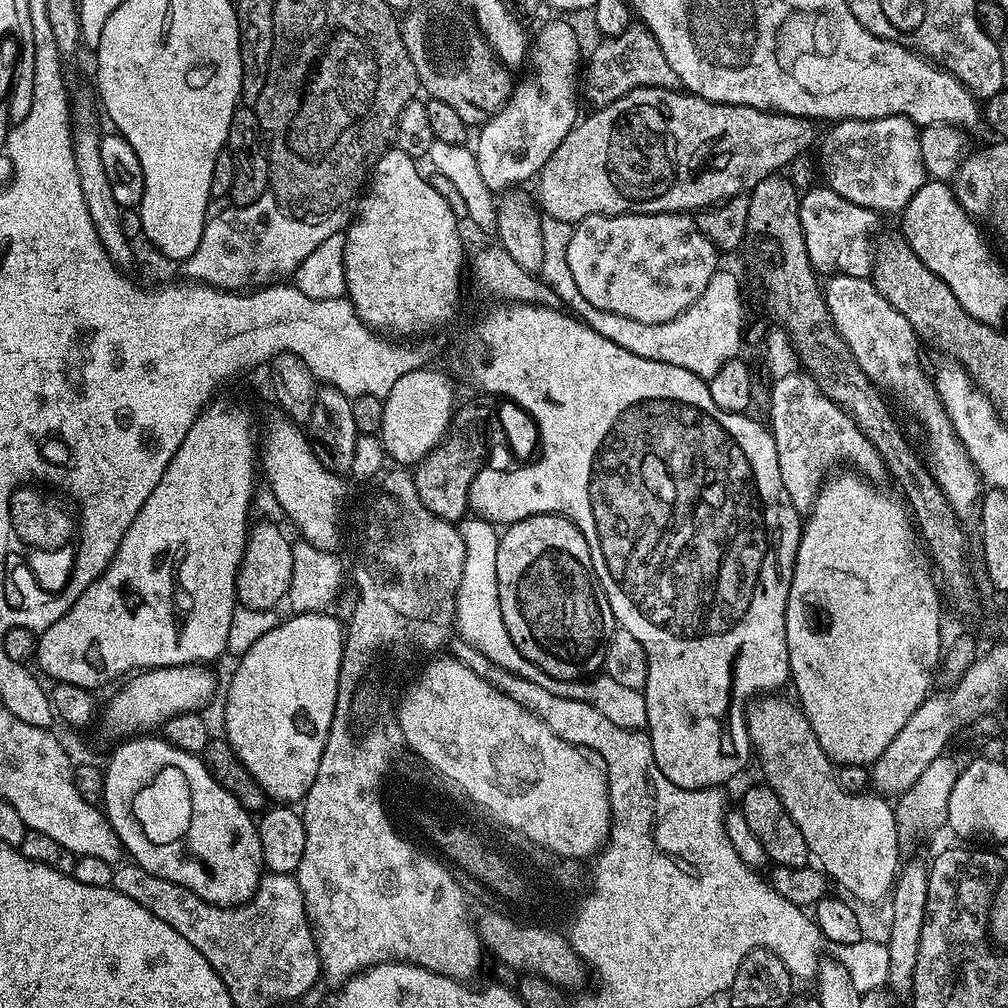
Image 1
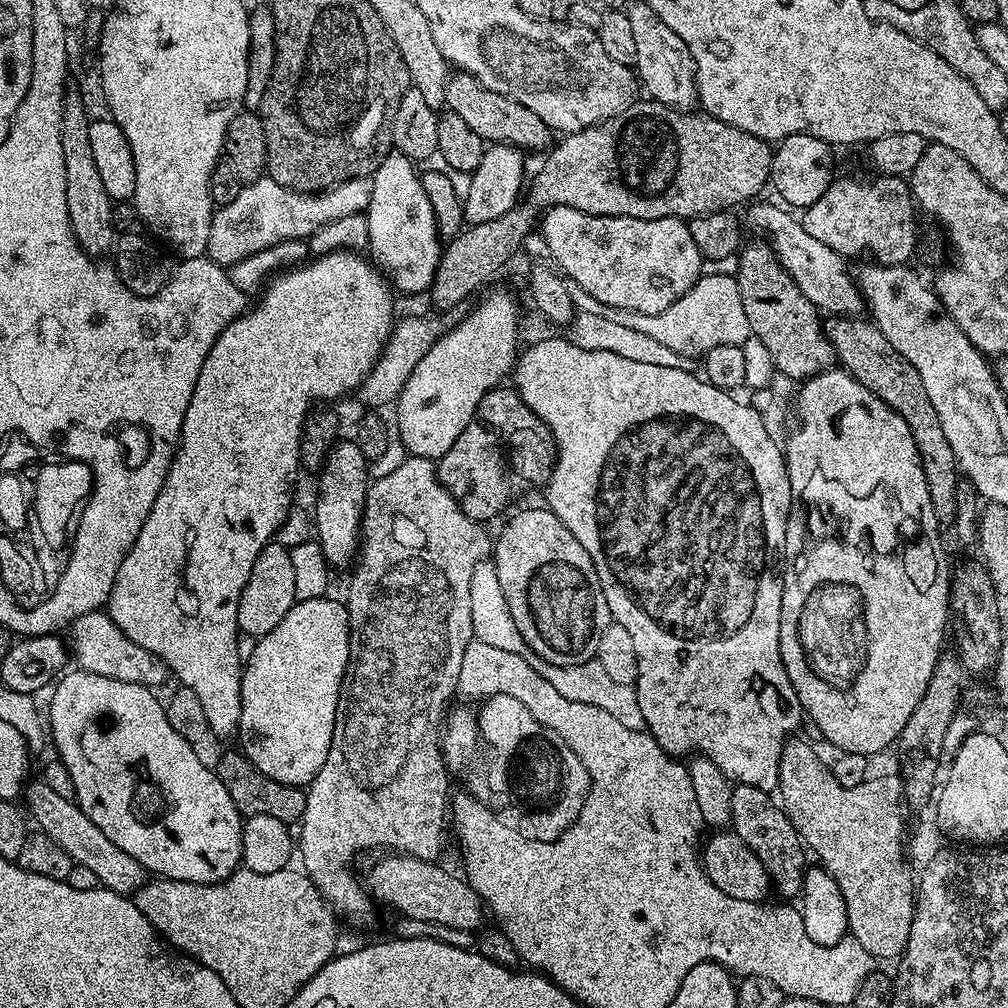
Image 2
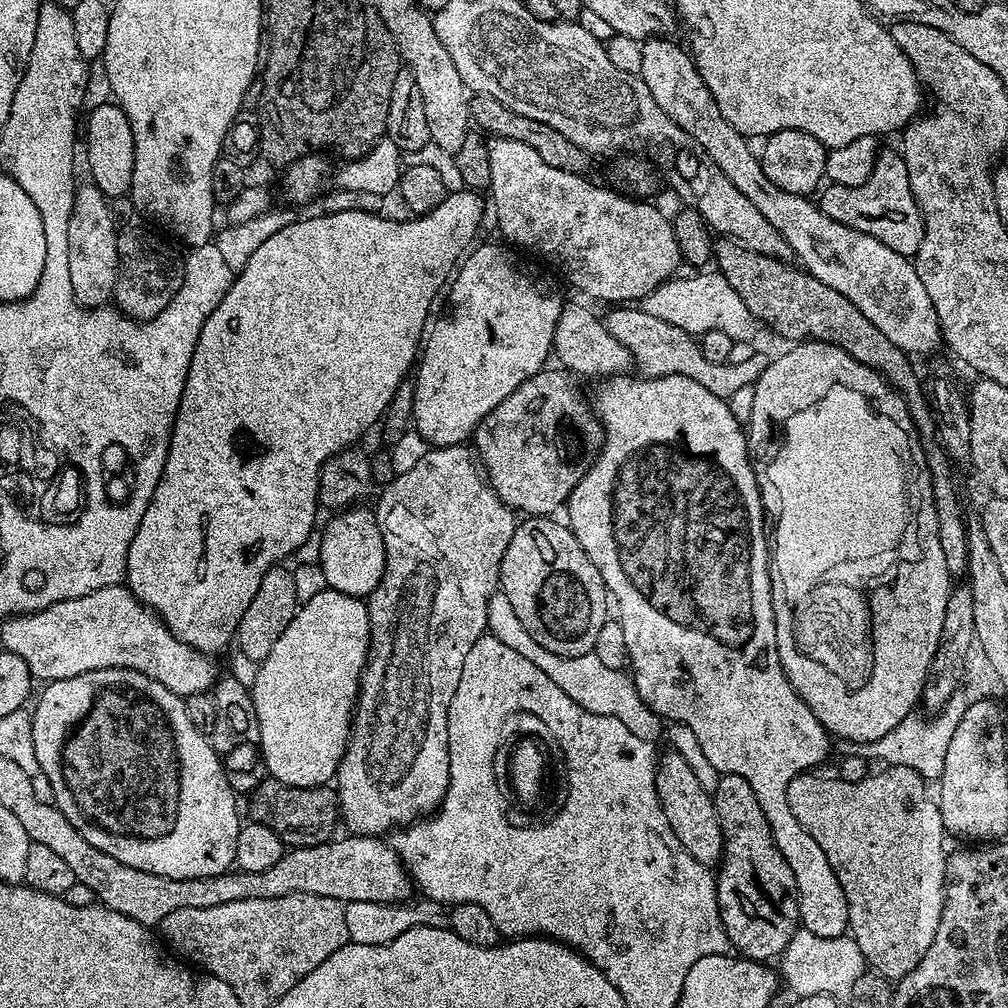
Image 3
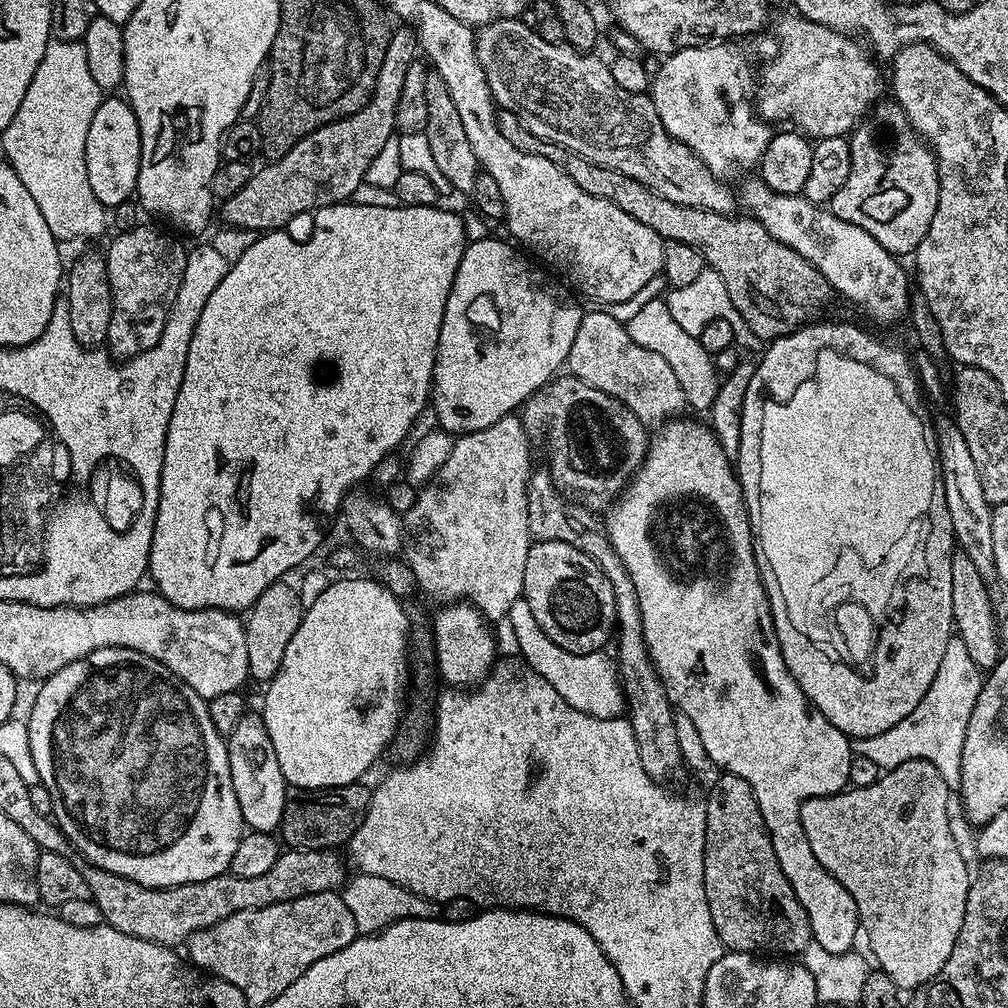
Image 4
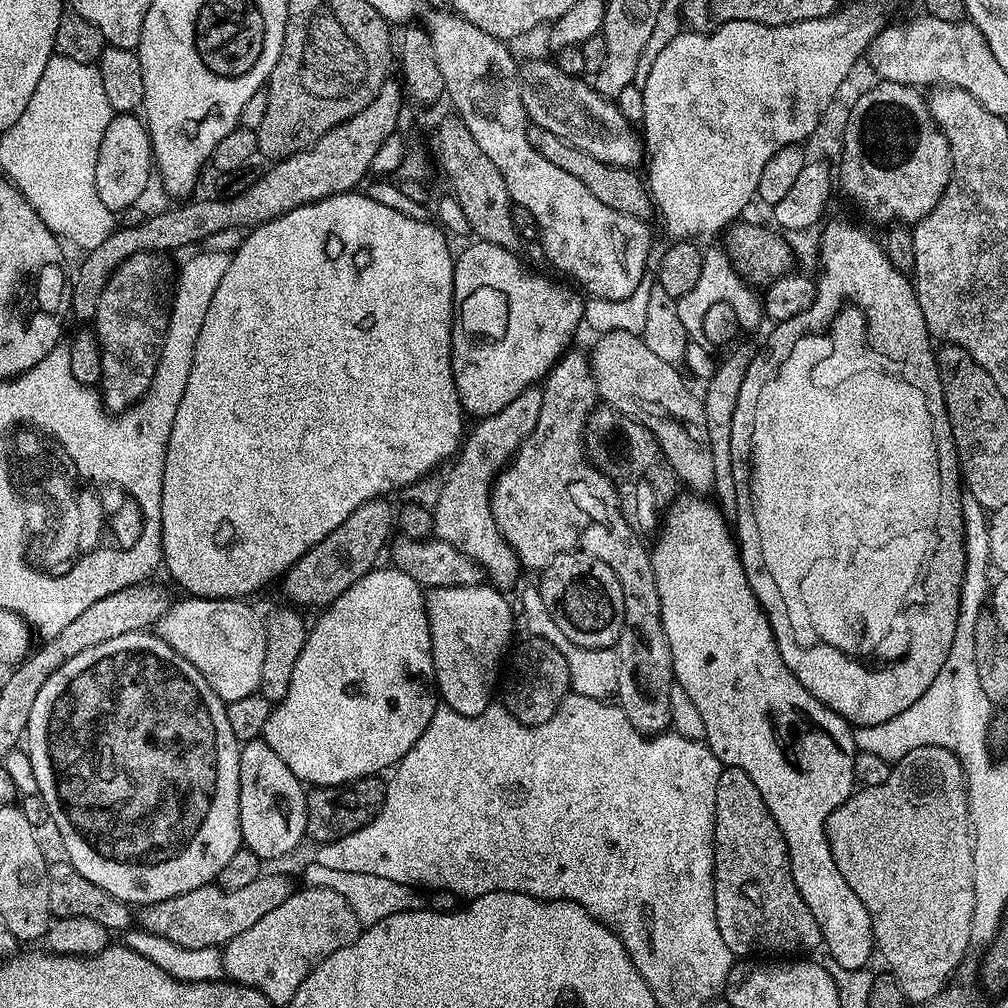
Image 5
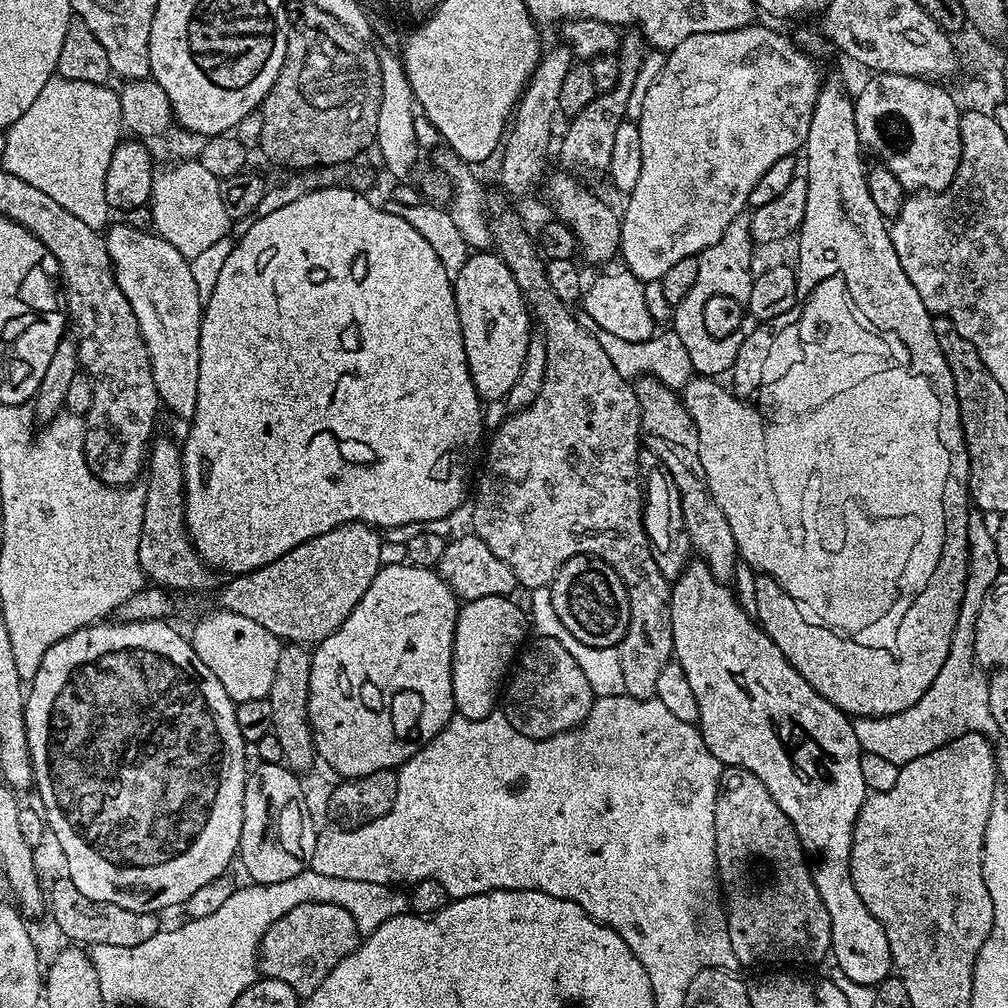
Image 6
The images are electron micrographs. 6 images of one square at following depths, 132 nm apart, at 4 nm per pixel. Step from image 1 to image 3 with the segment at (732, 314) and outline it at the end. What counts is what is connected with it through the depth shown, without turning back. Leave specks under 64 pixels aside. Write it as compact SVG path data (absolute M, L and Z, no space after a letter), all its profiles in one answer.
M700 270L692 274L696 276L684 276L681 280L676 280L677 278L665 280L659 288L655 288L651 294L644 297L643 311L689 334L719 332L724 328L724 324L720 324L720 312L728 312L728 300L732 300L732 312L740 312L740 320L753 320L750 310L746 310L746 302L742 302L742 298L734 294L730 282L726 282L726 278L715 271L712 271L713 273L708 271L712 270Z

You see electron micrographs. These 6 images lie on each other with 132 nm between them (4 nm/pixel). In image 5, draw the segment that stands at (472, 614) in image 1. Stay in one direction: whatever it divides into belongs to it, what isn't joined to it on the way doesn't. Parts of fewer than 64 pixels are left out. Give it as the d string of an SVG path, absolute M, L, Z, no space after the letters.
M532 586L521 590L520 608L524 611L524 624L529 628L527 631L533 636L549 640L566 658L568 682L575 695L595 700L608 700L615 697L618 686L618 658L612 648L583 648L570 642L570 638L566 638L566 634L558 630L558 622L554 622L550 610L546 610L546 602L542 602L539 587Z

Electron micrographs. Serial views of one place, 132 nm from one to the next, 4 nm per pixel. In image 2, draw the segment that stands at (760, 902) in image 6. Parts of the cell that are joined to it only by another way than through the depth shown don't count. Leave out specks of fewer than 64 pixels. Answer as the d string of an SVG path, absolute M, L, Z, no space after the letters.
M736 784L732 789L730 810L731 831L735 832L738 838L742 838L742 842L746 842L746 846L754 850L762 866L766 866L768 879L772 881L775 891L780 891L784 896L799 897L804 886L806 848L796 832L796 827L788 821L783 807L761 788L749 784Z

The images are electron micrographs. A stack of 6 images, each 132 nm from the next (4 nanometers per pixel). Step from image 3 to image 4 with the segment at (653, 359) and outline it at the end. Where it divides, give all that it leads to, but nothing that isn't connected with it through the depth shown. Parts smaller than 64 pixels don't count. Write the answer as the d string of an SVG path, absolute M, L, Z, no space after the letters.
M664 298L646 301L629 320L626 320L626 327L630 338L634 338L638 346L646 346L646 350L666 358L670 370L674 370L674 378L678 378L678 386L682 386L685 401L691 407L692 404L702 410L711 407L722 381L713 364L713 353L706 351L695 335L685 332L674 322Z

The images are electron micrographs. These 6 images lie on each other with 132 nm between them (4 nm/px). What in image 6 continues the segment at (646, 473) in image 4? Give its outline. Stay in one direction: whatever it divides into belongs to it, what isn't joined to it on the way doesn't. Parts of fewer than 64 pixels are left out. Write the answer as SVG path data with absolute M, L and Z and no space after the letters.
M689 562L682 575L671 585L671 590L672 651L675 663L680 664L682 670L685 671L687 681L690 682L690 687L694 690L694 696L700 707L698 727L704 744L710 750L710 754L714 754L714 758L720 760L721 765L745 768L750 770L750 774L758 774L758 778L762 778L766 790L770 790L774 802L778 802L778 806L782 806L782 812L786 814L786 818L790 818L810 861L814 886L818 886L818 894L822 894L822 906L826 906L826 914L830 914L830 930L832 931L830 952L833 957L836 955L835 967L842 974L846 974L846 978L850 978L850 982L869 986L882 983L887 976L893 975L894 972L890 942L886 942L886 930L882 930L878 918L874 918L874 914L870 914L870 910L866 910L866 902L862 902L858 890L854 888L854 878L850 874L850 846L854 838L854 826L864 805L864 800L870 794L866 782L862 782L861 750L858 746L858 738L854 738L852 720L842 710L838 710L830 702L826 702L826 698L822 698L822 694L818 694L818 690L814 690L814 686L810 686L810 682L806 682L806 678L802 678L802 674L798 674L798 670L794 670L794 666L788 661L782 650L763 631L759 623L750 615L750 612L740 605L733 589L725 581L716 580L714 574L703 562Z

